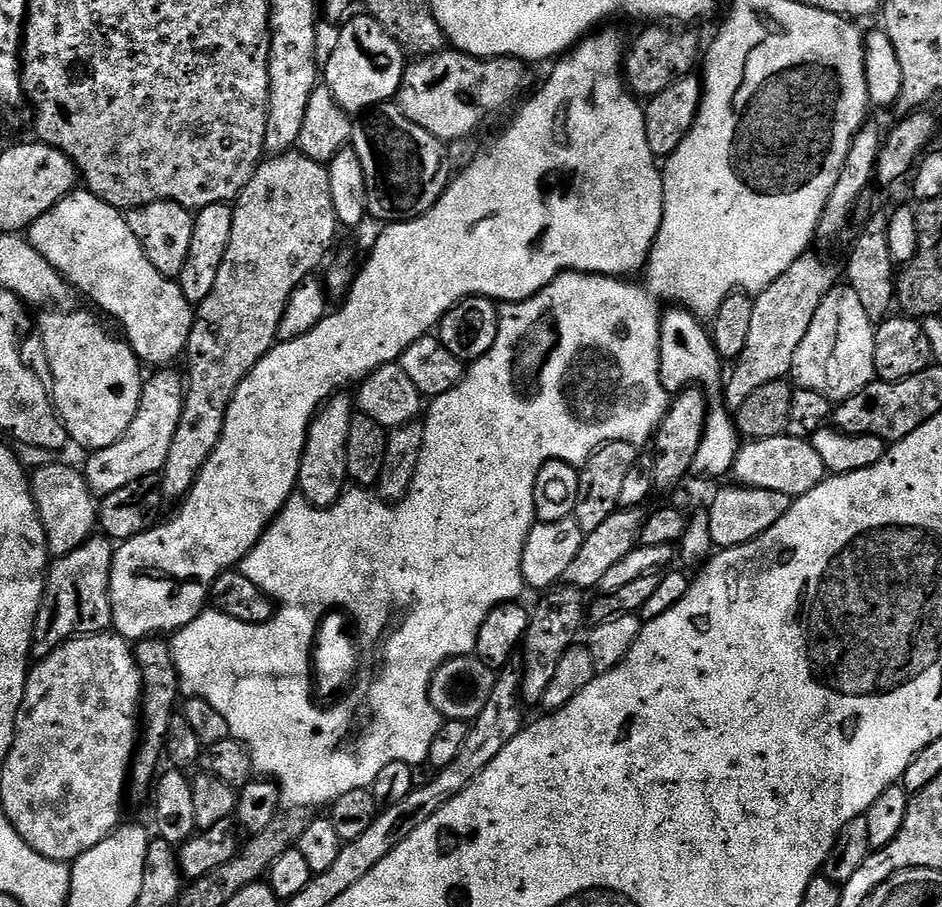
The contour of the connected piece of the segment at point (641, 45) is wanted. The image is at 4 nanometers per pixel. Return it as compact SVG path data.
M648 26L644 33L637 38L636 41L631 41L630 47L626 52L626 59L624 61L624 70L628 87L637 97L651 98L662 94L662 90L666 90L666 86L674 86L674 82L678 82L678 78L683 76L693 75L692 68L702 56L702 48L700 52L700 40L692 32L675 32L675 27L672 26Z

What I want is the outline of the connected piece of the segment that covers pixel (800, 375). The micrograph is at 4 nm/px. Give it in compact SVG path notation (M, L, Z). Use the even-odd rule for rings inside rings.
M847 286L832 288L824 297L814 314L814 322L810 322L810 330L806 330L806 338L802 338L802 346L798 346L798 354L794 354L791 375L796 376L795 383L806 390L814 390L827 400L843 402L858 394L877 379L874 366L874 338L876 329L874 322L866 314L858 294Z

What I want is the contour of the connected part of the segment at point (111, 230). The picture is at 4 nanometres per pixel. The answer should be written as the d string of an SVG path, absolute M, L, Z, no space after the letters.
M77 190L34 221L26 230L26 239L75 291L77 288L82 295L89 296L106 315L120 323L123 339L132 347L141 365L153 364L153 369L160 370L175 365L172 363L185 355L192 333L194 305L184 297L175 279L158 274L158 270L150 266L150 258L146 258L138 238L134 238L134 230L130 230L128 217L121 209L102 202L102 198L90 191Z

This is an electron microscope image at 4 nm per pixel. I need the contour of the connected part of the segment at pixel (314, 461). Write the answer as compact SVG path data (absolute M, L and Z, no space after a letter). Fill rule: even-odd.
M337 394L330 397L321 407L308 428L306 446L302 450L298 490L316 508L334 506L334 502L338 502L349 483L346 442L350 438L350 422L353 415L353 397L348 394Z

